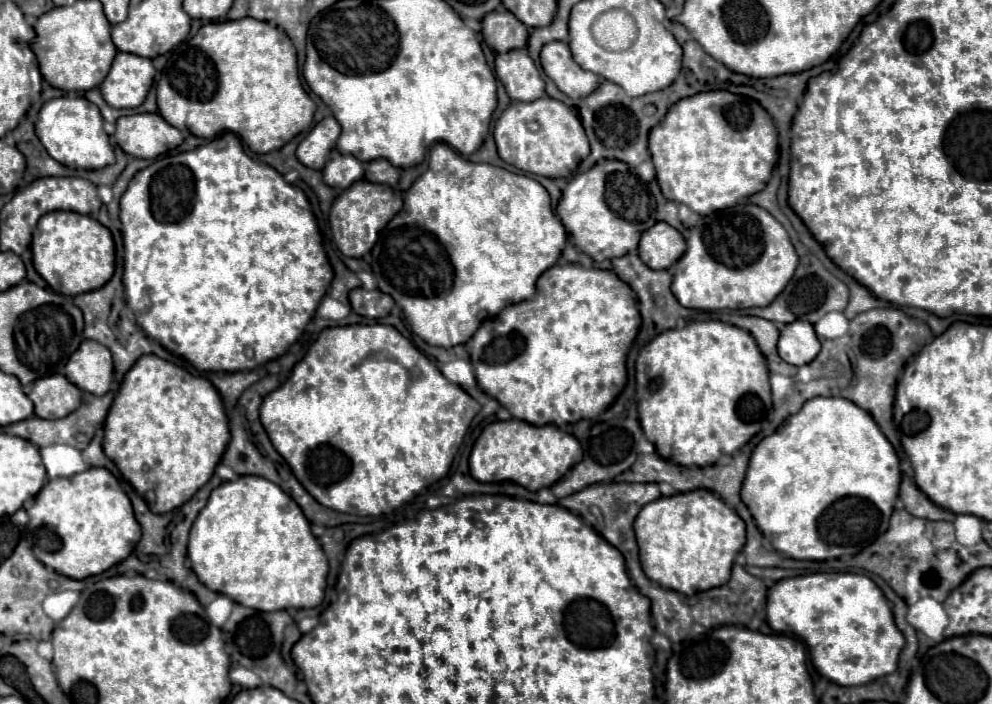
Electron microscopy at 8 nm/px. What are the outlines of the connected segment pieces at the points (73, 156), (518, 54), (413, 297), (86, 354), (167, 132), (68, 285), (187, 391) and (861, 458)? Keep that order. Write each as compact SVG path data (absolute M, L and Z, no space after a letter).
M61 96L45 102L41 106L35 132L49 156L63 166L99 170L115 162L113 146L109 144L109 136L103 130L103 118L99 114L99 108L83 96Z
M511 50L495 58L495 74L511 100L533 102L545 96L545 82L525 50Z
M441 142L441 144L435 144L431 148L429 168L407 190L405 204L403 204L401 212L383 228L383 232L379 236L379 242L375 244L375 248L371 252L371 256L373 256L371 268L373 268L375 276L377 276L379 290L393 296L393 300L397 302L397 306L401 306L401 310L403 310L403 314L405 314L411 330L419 338L423 338L427 344L431 344L431 346L451 348L451 346L457 346L457 344L465 344L477 332L477 328L483 324L483 320L497 316L505 306L519 304L523 300L531 300L535 296L535 282L537 282L537 278L549 266L553 266L559 260L561 250L565 246L565 240L567 240L565 228L561 226L561 220L551 210L551 198L549 198L547 190L537 180L533 180L529 176L523 176L523 174L513 174L513 172L509 172L505 168L499 168L499 166L469 162L457 150L453 150L451 146L447 146L447 144Z
M83 340L81 346L71 354L65 366L65 376L77 388L103 396L113 378L111 352L95 340Z
M159 114L121 116L113 138L125 154L145 160L155 159L183 142L183 134Z
M55 210L45 214L33 232L31 252L35 270L57 294L65 296L77 296L105 286L115 270L111 232L95 218L77 212Z
M155 354L141 356L125 374L121 388L105 420L103 450L117 464L119 472L147 500L155 514L165 514L183 506L213 476L225 446L229 442L229 424L225 408L215 386L201 376L193 376Z
M813 398L755 446L741 498L777 552L795 560L839 558L865 550L887 530L901 484L897 468L899 458L869 412L845 398Z

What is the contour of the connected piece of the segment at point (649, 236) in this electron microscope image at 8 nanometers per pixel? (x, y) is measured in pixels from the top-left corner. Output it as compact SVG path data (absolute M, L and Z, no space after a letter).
M657 222L653 228L645 230L639 242L639 256L653 270L667 270L683 256L683 252L683 236L667 222Z

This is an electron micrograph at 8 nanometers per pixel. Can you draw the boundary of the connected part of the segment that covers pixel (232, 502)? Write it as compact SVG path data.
M239 476L233 482L219 484L205 508L199 512L189 532L187 552L193 572L213 592L229 596L233 602L261 612L287 608L315 608L323 600L327 580L327 558L311 534L311 524L301 508L273 482L261 476Z

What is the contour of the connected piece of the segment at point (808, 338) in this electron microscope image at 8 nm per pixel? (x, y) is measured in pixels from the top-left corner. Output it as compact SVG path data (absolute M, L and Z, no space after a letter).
M791 322L779 336L779 356L793 366L809 364L821 350L811 322Z

